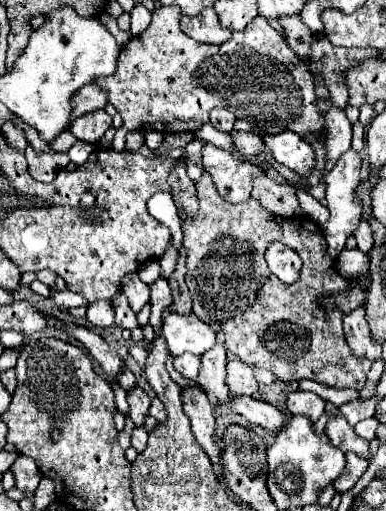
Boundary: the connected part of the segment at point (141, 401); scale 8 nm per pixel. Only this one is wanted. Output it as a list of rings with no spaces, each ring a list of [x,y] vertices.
[[[133,386],[131,390],[127,390],[127,402],[129,402],[133,424],[141,426],[145,422],[147,410],[149,410],[149,402],[151,402],[149,396],[139,386]]]

